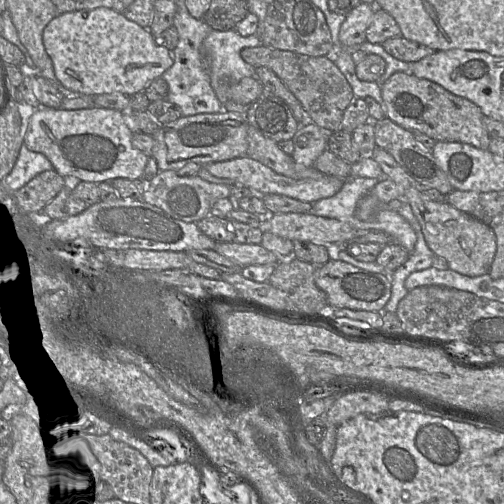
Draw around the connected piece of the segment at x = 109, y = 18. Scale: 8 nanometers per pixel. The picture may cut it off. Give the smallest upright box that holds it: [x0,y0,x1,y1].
[42,7,173,96]

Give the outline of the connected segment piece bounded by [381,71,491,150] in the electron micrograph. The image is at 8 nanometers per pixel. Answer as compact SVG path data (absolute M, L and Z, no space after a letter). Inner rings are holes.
M399 71L381 86L381 94L385 117L403 128L424 133L435 141L466 143L482 150L489 148L491 137L483 124L481 109L439 84Z

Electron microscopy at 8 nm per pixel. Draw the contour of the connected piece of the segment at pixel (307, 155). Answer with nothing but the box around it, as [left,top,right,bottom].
[292,123,333,168]

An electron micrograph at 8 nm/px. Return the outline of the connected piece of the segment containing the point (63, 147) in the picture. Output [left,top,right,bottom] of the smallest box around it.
[23,107,148,183]

